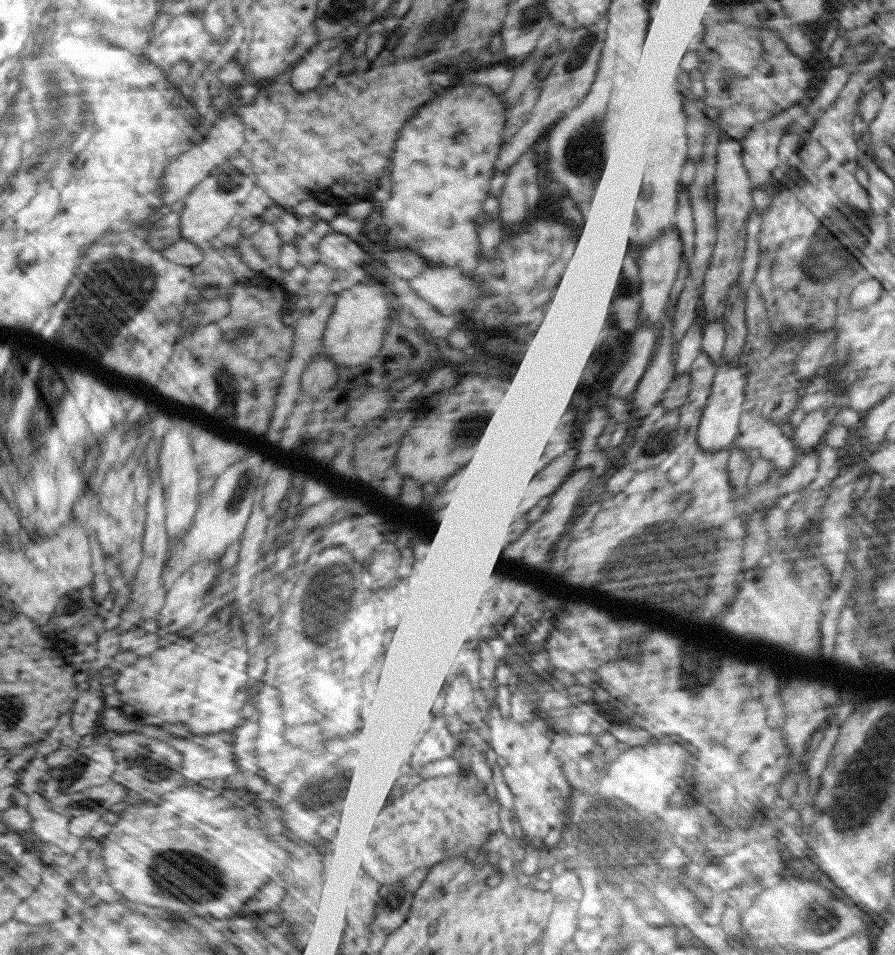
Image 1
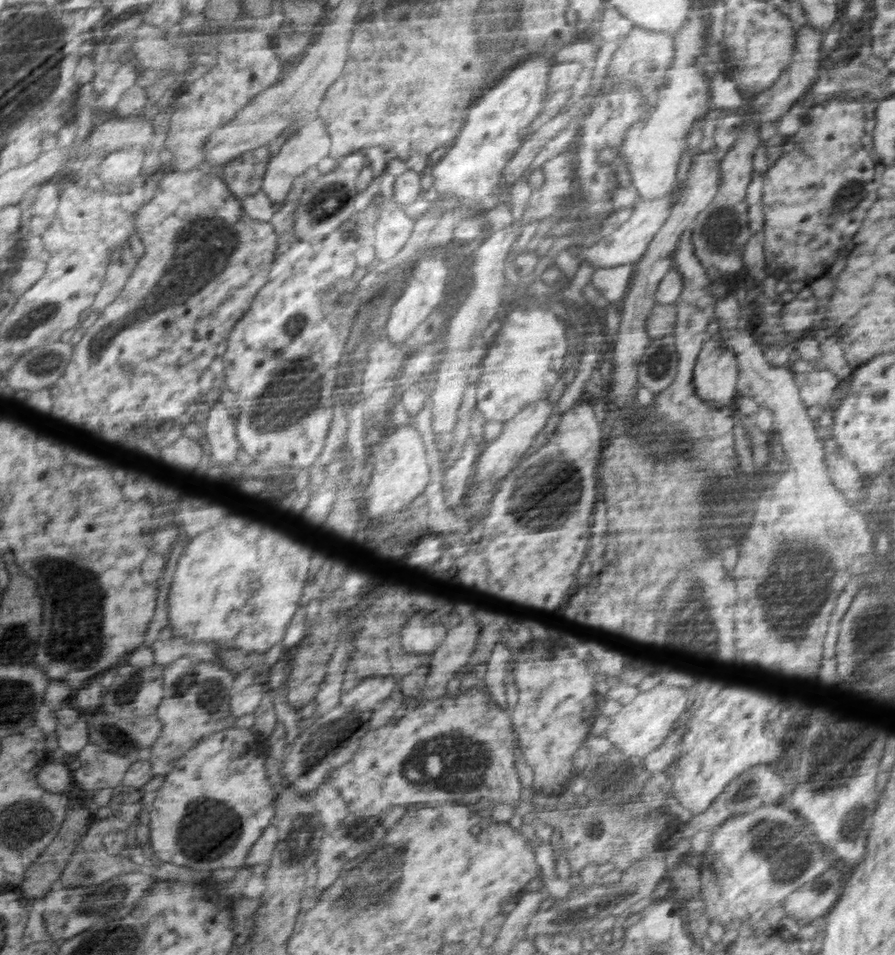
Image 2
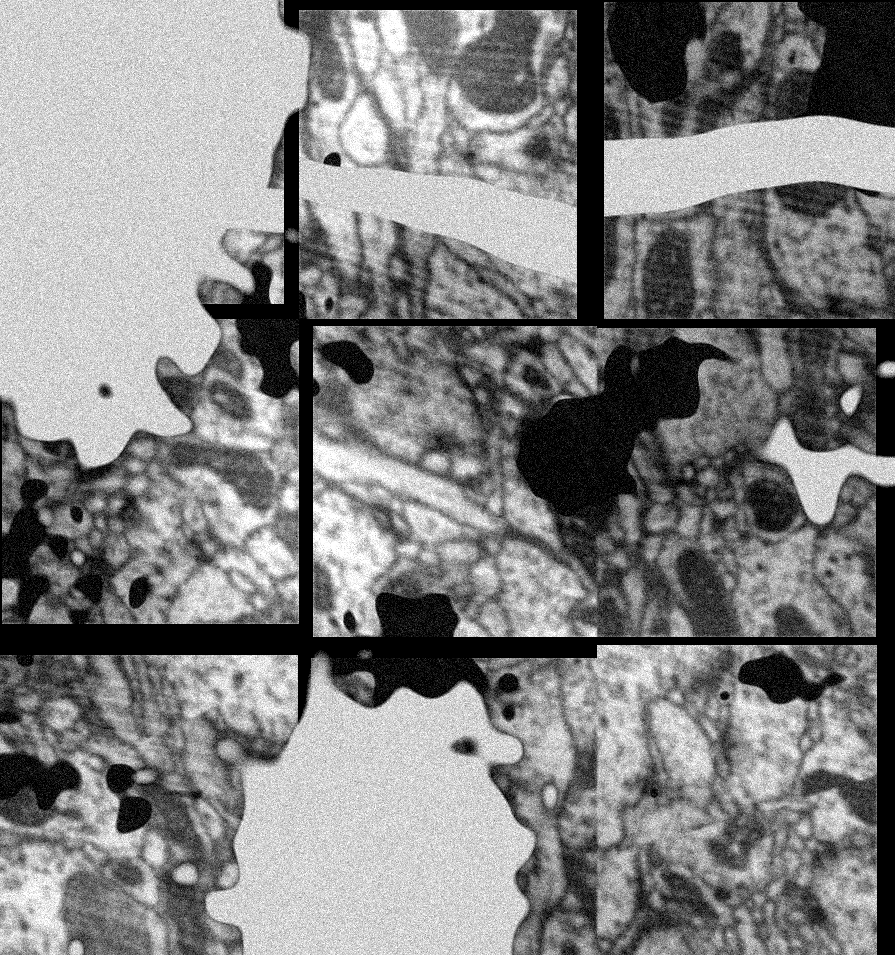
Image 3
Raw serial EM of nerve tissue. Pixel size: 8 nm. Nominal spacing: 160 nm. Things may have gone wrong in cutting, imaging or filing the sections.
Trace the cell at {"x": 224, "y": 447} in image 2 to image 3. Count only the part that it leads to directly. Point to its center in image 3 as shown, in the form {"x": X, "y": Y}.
{"x": 558, "y": 84}

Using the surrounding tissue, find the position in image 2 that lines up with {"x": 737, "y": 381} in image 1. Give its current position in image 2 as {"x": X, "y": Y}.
{"x": 737, "y": 322}

